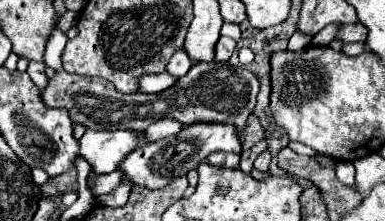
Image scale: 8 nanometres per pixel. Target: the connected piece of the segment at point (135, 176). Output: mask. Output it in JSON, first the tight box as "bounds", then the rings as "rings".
{"bounds":[121,122,241,188],"rings":[[[197,122],[197,124],[183,126],[183,130],[191,130],[191,140],[183,134],[177,134],[177,136],[169,136],[153,144],[141,146],[133,150],[127,156],[127,160],[123,160],[121,172],[125,172],[133,180],[133,184],[147,186],[147,188],[163,188],[173,178],[185,176],[189,170],[197,168],[201,162],[207,160],[209,154],[217,151],[237,152],[237,154],[241,152],[237,130],[233,130],[233,126],[225,126],[221,122]]]}

